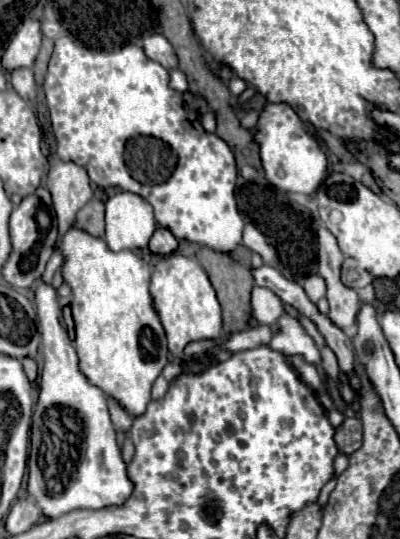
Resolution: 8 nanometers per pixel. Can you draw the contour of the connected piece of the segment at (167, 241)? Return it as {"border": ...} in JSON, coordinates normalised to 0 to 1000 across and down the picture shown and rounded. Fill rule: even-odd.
{"border":[[[393,423],[373,445],[373,464],[393,475],[418,475],[443,464],[443,442],[428,434],[423,423]]]}

